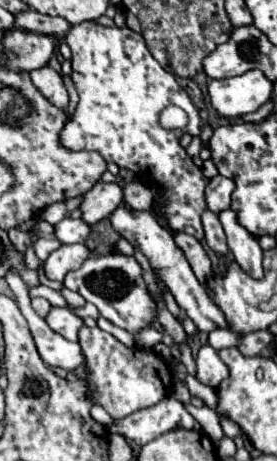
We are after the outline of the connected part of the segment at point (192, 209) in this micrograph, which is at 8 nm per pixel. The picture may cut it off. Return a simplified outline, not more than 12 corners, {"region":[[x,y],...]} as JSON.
{"region":[[73,26],[79,104],[59,142],[161,190],[203,240],[207,178],[159,114],[201,118],[141,34]]}

